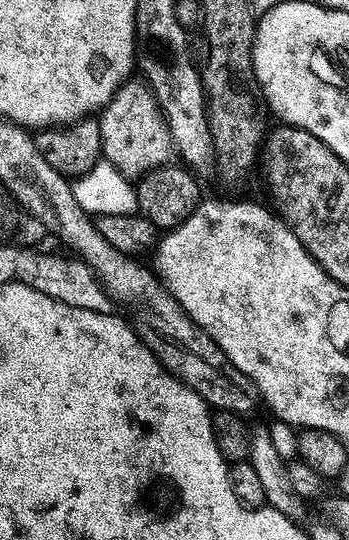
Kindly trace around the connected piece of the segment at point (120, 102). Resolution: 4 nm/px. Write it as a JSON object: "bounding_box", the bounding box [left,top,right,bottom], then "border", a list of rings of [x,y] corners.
{"bounding_box":[98,81,174,177],"border":[[[129,81],[119,88],[115,98],[99,116],[98,122],[102,133],[103,158],[113,163],[122,174],[143,177],[173,162],[174,142],[165,114],[155,94],[148,89],[140,91],[136,81]]]}

